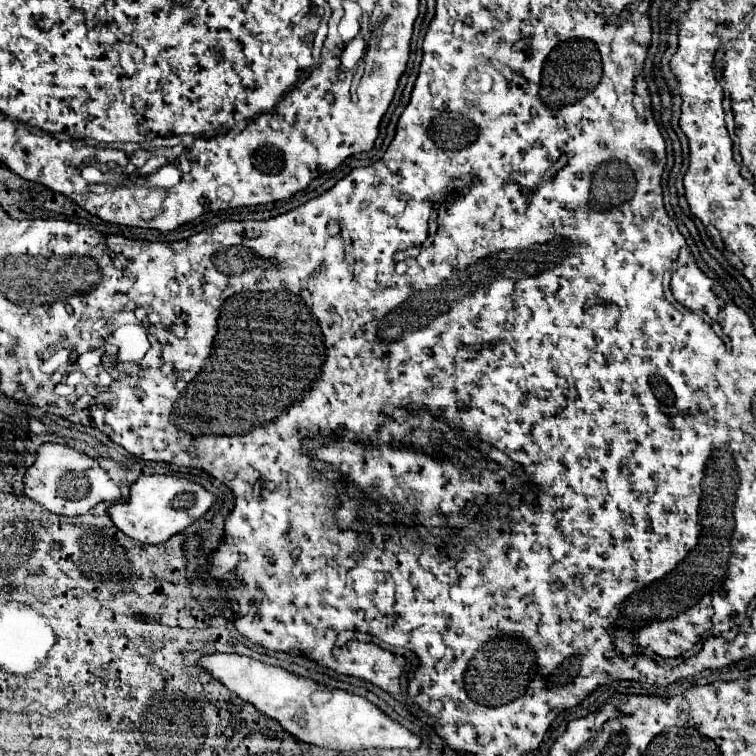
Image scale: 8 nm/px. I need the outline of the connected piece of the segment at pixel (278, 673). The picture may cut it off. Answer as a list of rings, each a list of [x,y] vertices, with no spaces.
[[[210,654],[200,660],[216,680],[224,682],[242,700],[254,704],[260,712],[280,722],[284,730],[306,744],[316,744],[330,750],[364,750],[364,748],[406,748],[416,750],[422,738],[384,714],[364,696],[328,688],[306,676],[298,676],[280,666],[260,662],[240,654]]]

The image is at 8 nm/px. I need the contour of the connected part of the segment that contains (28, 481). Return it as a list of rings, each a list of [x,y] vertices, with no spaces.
[[[42,444],[38,448],[34,466],[24,474],[24,492],[46,510],[64,516],[82,516],[100,502],[118,502],[122,498],[120,488],[112,482],[98,460],[66,444]]]

